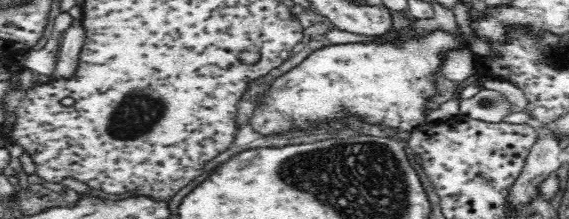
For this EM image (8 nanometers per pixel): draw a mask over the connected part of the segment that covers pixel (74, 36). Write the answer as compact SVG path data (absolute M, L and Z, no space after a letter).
M82 18L73 19L63 32L62 43L58 50L58 61L55 63L57 77L70 78L78 68L78 58L84 46L85 28Z

